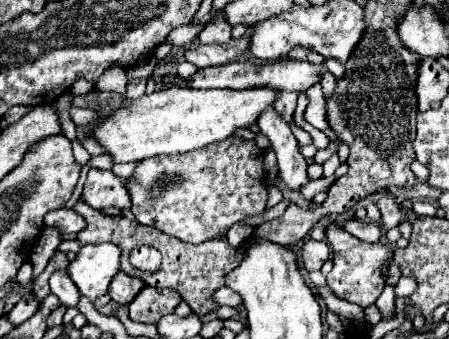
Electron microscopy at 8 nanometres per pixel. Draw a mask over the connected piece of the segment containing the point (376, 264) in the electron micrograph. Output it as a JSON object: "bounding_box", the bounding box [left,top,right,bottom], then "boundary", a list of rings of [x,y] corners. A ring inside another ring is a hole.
{"bounding_box":[326,222,392,308],"boundary":[[[332,222],[326,226],[326,238],[332,246],[332,262],[333,268],[326,276],[328,280],[328,288],[338,296],[338,298],[344,298],[348,302],[354,302],[362,308],[370,306],[376,302],[376,298],[382,294],[384,290],[384,280],[382,280],[382,273],[380,272],[384,260],[392,258],[392,250],[380,242],[376,244],[368,244],[368,242],[362,242],[358,240],[356,236],[348,234],[340,224]],[[338,228],[338,230],[334,230]],[[386,254],[386,258],[384,258]],[[362,266],[362,268],[360,268]]]}

